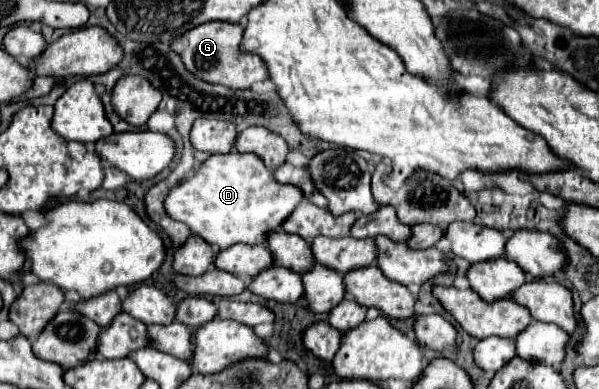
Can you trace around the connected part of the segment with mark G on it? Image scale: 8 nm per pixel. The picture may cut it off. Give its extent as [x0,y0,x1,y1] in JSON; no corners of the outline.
[171,22,267,90]

